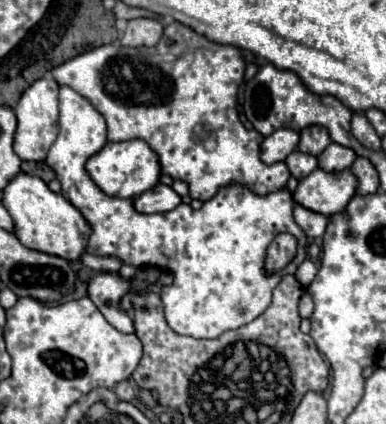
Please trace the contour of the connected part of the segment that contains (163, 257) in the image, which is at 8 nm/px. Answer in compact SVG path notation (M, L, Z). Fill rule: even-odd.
M62 86L58 124L60 134L46 156L46 164L56 172L56 178L62 184L62 194L80 210L80 214L86 218L92 230L86 252L96 256L114 256L120 262L132 264L136 268L158 266L170 270L174 274L174 284L162 288L162 304L166 312L166 322L174 332L192 338L218 338L226 330L236 330L238 326L252 322L270 306L272 290L282 280L282 276L294 274L298 264L306 258L306 234L298 228L298 224L292 218L294 200L286 188L272 192L268 196L258 196L248 188L234 184L218 190L218 194L212 200L204 202L200 210L194 210L188 204L180 204L178 208L164 214L140 214L134 210L134 202L130 198L112 198L104 194L86 172L88 158L100 152L108 142L104 116L98 110L94 110L94 106L84 96L80 96L68 86ZM278 232L294 234L298 240L298 252L296 258L286 268L270 274L264 268L266 250L274 240L274 236L278 236Z

